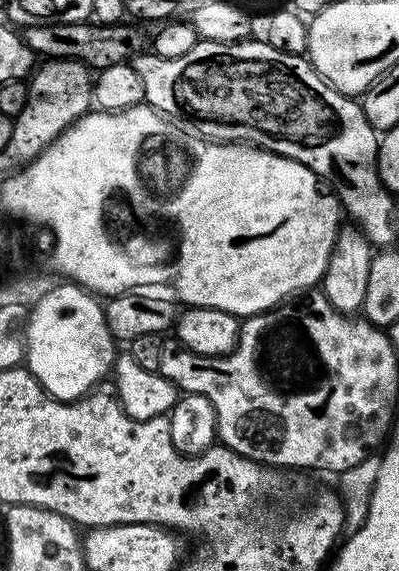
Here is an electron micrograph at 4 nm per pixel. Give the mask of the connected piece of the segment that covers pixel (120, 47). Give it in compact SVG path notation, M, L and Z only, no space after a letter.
M90 23L71 24L31 24L22 31L26 44L36 55L45 55L48 59L61 62L85 62L97 70L107 70L123 60L128 61L134 56L144 53L149 44L149 38L133 26L93 26Z

